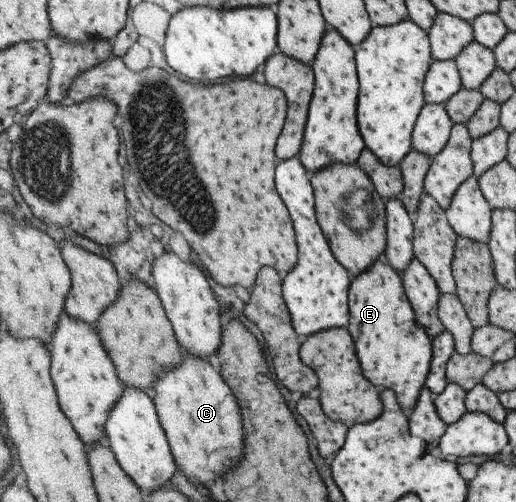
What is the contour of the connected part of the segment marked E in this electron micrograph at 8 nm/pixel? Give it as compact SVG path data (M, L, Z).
M383 258L375 260L361 274L351 278L347 290L347 307L348 324L345 328L353 340L358 364L364 378L375 387L391 389L401 409L412 408L429 373L432 345L430 338L414 318L413 310L402 286L400 273L396 272Z

